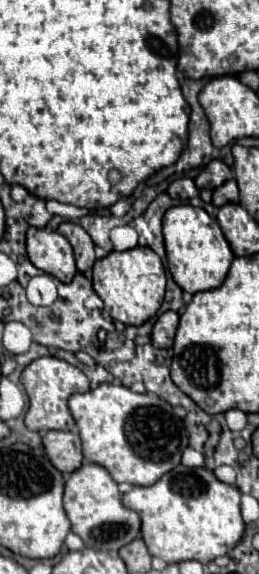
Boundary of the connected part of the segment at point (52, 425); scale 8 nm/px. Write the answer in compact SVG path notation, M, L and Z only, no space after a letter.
M53 356L37 358L23 370L21 384L25 386L25 392L29 396L29 410L25 414L25 426L29 430L35 430L35 432L71 430L75 426L75 420L67 406L67 400L69 400L69 396L73 396L77 392L89 390L89 380L79 368L67 364L65 360L53 358Z

